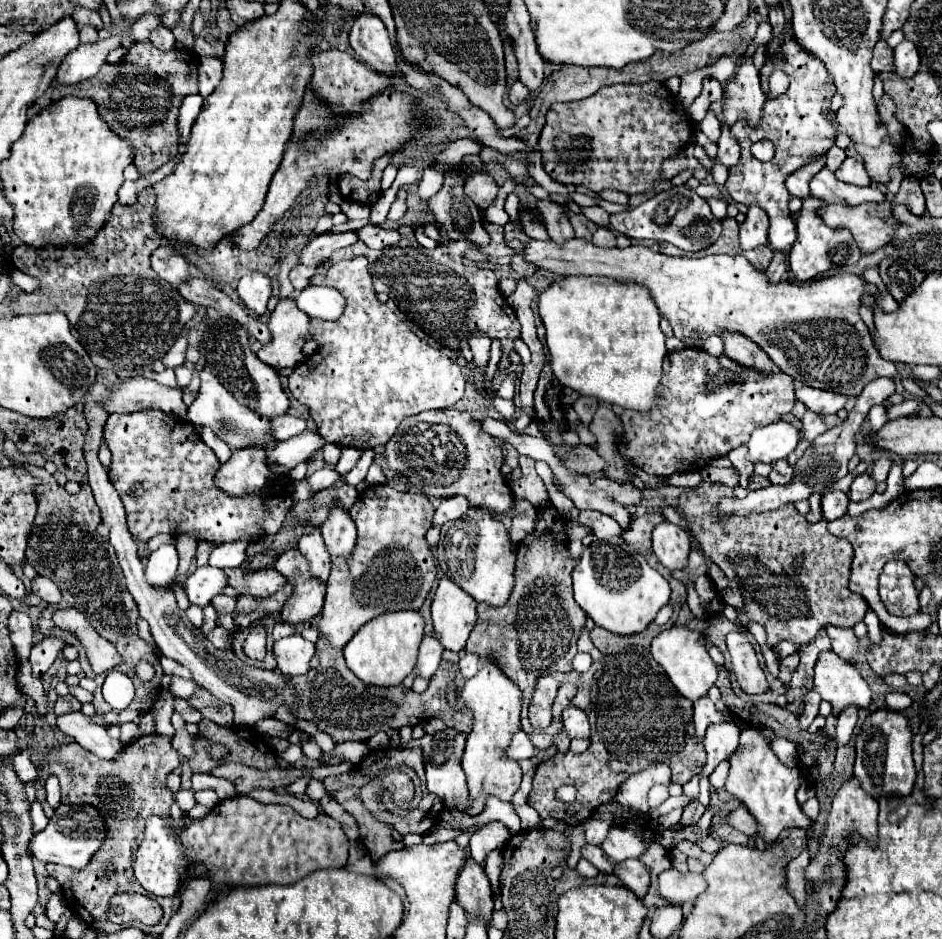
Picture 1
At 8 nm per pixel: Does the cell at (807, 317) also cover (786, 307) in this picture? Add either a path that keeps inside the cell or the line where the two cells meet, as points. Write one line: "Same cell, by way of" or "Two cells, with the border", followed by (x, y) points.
Same cell, by way of (797, 315)

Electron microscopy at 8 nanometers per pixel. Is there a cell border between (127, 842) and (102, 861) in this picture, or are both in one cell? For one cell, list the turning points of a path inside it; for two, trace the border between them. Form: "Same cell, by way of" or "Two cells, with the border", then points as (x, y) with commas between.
Same cell, by way of (113, 853)

